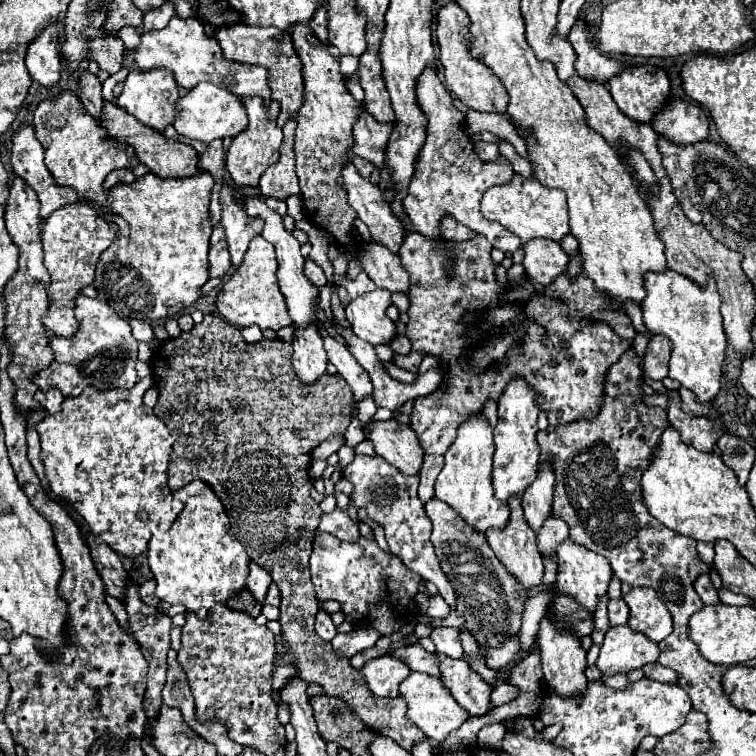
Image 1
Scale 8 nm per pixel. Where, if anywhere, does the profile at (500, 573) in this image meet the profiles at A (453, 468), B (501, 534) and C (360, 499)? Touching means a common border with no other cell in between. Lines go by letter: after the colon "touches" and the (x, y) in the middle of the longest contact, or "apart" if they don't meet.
A: touches (459, 514)
B: touches (502, 562)
C: touches (438, 557)

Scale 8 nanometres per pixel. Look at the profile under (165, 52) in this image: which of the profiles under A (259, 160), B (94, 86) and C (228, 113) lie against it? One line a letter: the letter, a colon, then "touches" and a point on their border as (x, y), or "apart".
A: touches (259, 97)
B: apart
C: touches (219, 86)

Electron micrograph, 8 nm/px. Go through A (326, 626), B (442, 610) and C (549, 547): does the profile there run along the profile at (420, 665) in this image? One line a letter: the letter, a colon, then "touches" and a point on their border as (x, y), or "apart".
A: apart
B: apart
C: apart

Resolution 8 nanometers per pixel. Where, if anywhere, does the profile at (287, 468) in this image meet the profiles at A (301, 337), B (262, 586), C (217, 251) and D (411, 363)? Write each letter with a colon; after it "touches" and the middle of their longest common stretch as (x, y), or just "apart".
A: touches (296, 372)
B: touches (264, 569)
C: apart
D: apart

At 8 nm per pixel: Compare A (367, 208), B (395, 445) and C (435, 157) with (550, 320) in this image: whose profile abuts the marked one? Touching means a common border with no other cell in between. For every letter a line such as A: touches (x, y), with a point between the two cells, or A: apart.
A: touches (402, 242)
B: touches (418, 438)
C: touches (429, 238)

